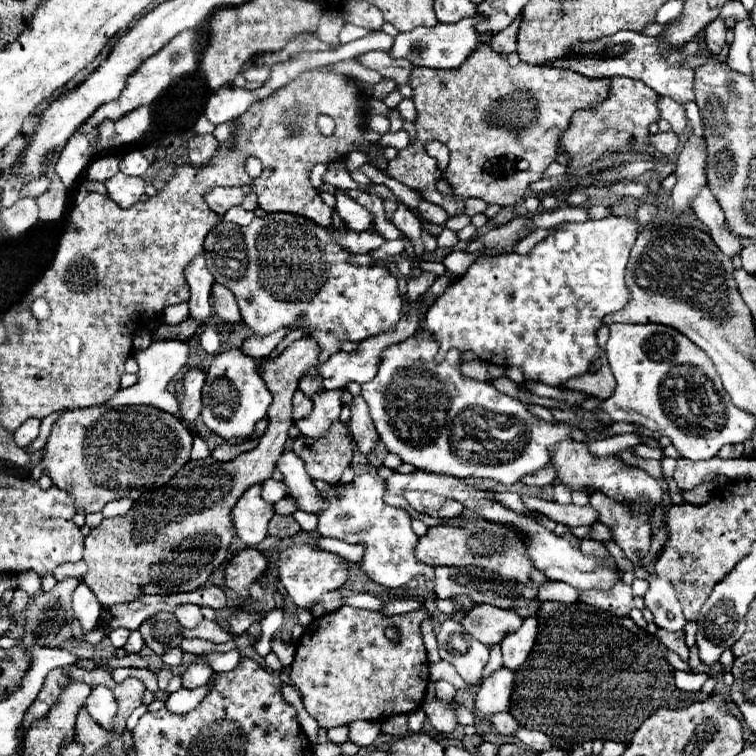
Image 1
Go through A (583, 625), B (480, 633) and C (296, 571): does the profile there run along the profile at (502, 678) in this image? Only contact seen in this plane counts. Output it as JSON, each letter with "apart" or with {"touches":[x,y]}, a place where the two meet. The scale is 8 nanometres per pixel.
{"A":{"touches":[511,691]},"B":"apart","C":"apart"}

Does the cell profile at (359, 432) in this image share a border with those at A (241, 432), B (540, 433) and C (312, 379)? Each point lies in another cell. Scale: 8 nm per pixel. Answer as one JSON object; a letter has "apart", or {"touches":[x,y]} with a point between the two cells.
{"A":"apart","B":{"touches":[370,416]},"C":"apart"}

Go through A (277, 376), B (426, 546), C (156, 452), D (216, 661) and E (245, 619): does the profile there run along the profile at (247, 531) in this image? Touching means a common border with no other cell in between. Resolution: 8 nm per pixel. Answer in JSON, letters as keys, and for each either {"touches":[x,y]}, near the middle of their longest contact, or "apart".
{"A":{"touches":[235,505]},"B":"apart","C":"apart","D":"apart","E":"apart"}

